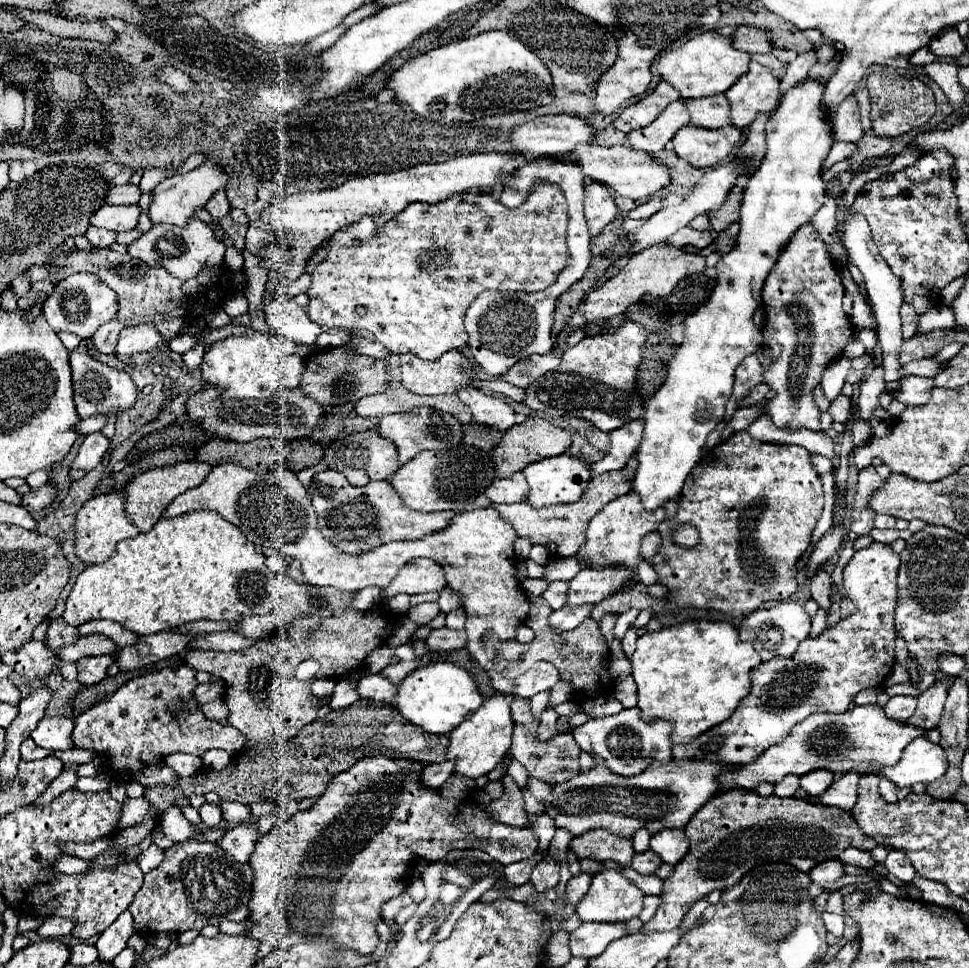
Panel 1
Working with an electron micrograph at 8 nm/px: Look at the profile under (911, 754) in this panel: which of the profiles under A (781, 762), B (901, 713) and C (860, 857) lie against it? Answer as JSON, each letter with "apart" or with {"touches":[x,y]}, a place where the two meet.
{"A":{"touches":[902,753]},"B":"apart","C":"apart"}

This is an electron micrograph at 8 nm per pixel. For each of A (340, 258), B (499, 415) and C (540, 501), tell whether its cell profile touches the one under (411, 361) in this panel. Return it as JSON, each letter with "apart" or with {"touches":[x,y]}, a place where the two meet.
{"A":{"touches":[427,359]},"B":{"touches":[463,387]},"C":"apart"}

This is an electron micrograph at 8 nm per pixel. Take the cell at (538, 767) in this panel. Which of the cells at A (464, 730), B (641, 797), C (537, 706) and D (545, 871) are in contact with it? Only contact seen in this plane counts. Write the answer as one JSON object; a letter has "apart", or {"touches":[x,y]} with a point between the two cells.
{"A":{"touches":[513,724]},"B":{"touches":[567,780]},"C":{"touches":[530,711]},"D":"apart"}

